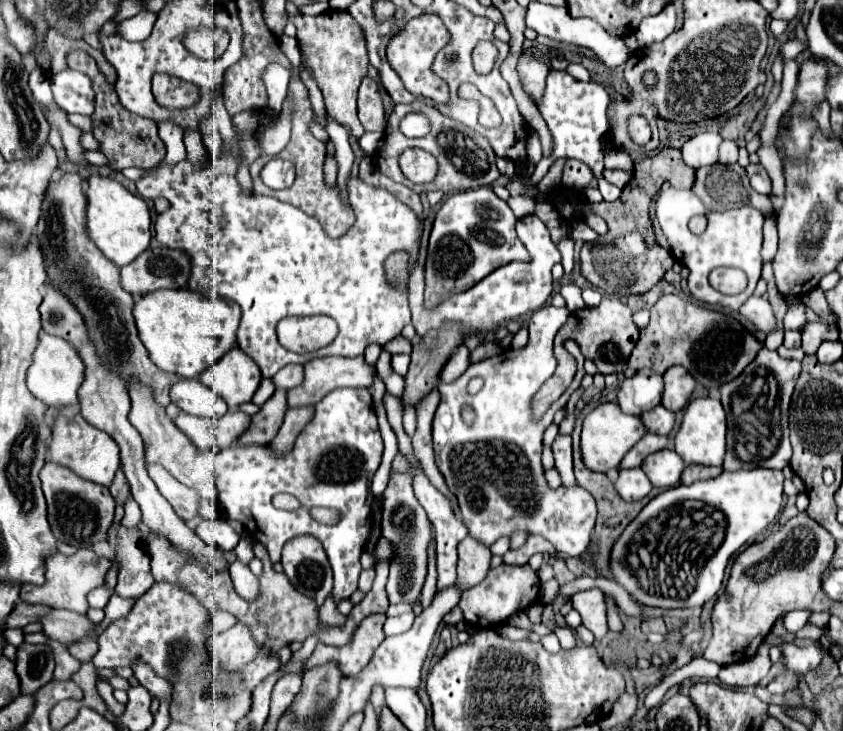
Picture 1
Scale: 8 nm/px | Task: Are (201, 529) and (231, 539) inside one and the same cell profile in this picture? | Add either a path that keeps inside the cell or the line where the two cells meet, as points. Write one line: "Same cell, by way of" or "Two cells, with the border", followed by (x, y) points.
Same cell, by way of (216, 535)

